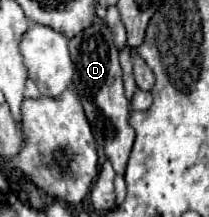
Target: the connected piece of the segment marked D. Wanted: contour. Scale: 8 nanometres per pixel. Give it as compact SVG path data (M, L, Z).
M95 19L91 27L83 29L79 35L69 39L69 51L75 65L73 87L79 93L79 99L83 103L83 109L93 129L93 135L97 139L97 145L103 149L103 153L111 161L115 173L123 175L129 153L133 149L135 133L129 125L129 101L123 95L119 51L113 43L113 35L101 19Z

